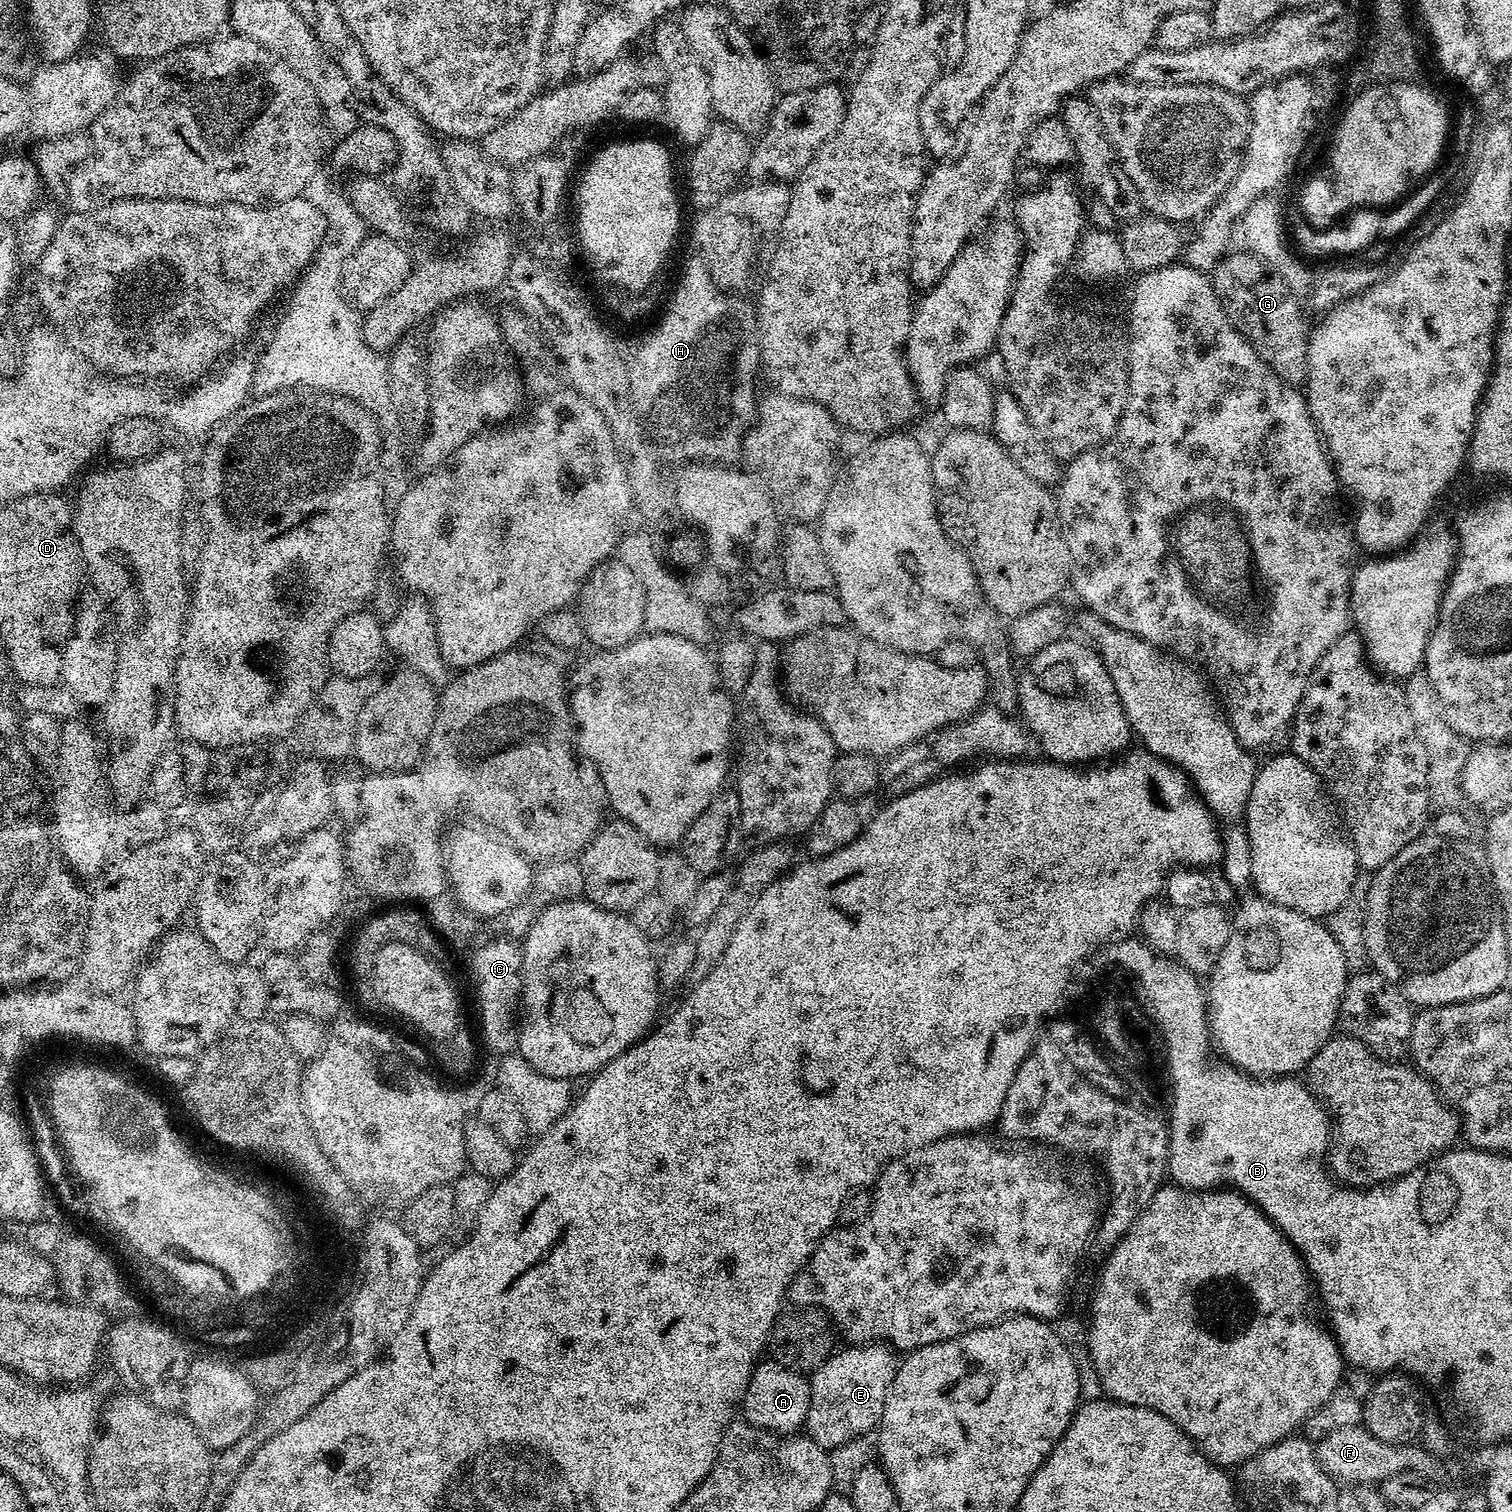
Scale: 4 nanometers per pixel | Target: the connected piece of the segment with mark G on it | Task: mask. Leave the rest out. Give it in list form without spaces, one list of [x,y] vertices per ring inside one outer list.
[[[1240,250],[1237,256],[1232,255],[1225,255],[1210,274],[1212,289],[1228,321],[1282,382],[1307,385],[1310,323],[1300,309],[1301,297],[1294,295],[1288,283],[1251,252]]]

